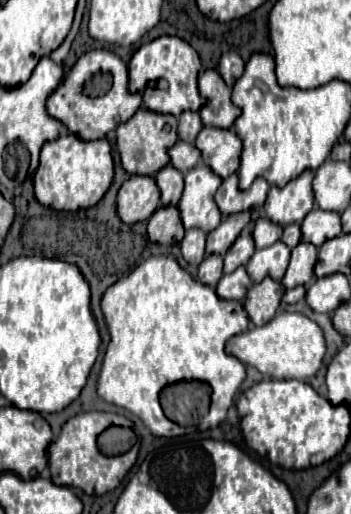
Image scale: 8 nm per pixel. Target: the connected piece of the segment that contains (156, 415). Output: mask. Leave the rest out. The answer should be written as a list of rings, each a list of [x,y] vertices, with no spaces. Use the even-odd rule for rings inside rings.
[[[152,256],[134,272],[120,278],[116,284],[112,284],[112,288],[108,288],[102,308],[112,338],[98,378],[98,396],[142,418],[142,422],[154,436],[170,436],[170,420],[164,416],[158,398],[160,390],[180,380],[204,380],[212,386],[212,404],[210,416],[204,417],[199,428],[202,431],[216,428],[226,418],[226,412],[232,406],[242,380],[246,378],[244,364],[224,352],[224,344],[230,336],[248,330],[250,320],[244,312],[242,302],[222,300],[214,292],[214,288],[196,282],[184,268],[180,268],[174,256]]]

